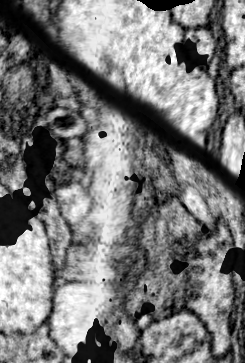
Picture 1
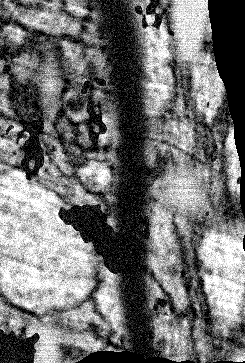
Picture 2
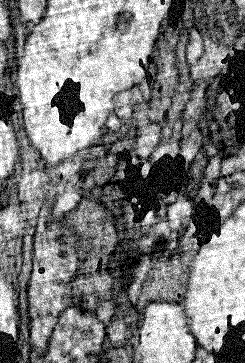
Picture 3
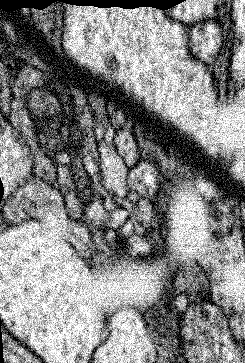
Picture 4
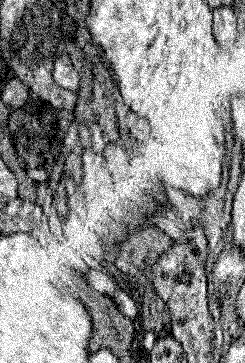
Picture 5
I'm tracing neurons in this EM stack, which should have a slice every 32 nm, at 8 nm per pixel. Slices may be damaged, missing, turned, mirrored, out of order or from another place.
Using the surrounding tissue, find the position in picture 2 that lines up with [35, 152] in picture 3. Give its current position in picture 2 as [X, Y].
[169, 103]

